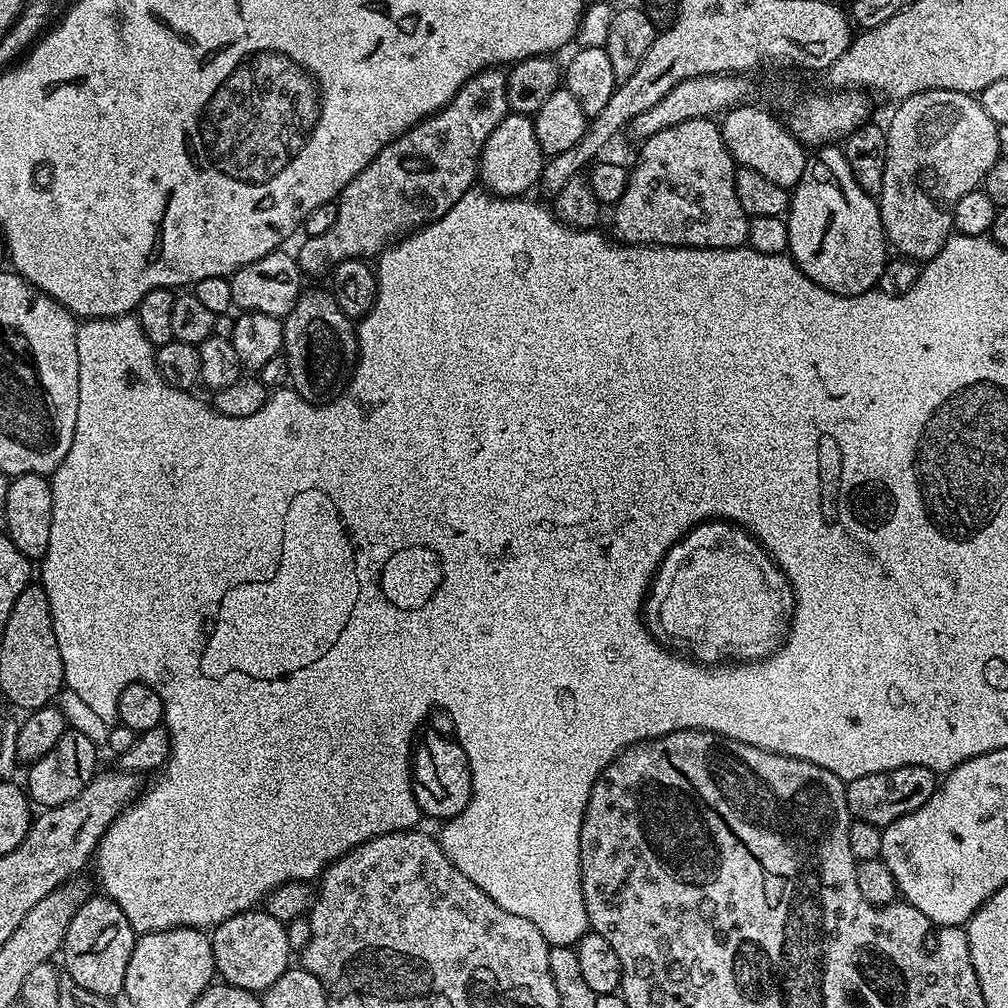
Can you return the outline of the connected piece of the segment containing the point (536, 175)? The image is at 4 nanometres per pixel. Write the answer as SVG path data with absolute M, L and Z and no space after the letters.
M509 114L505 120L498 122L494 134L490 134L486 140L480 155L479 183L489 193L498 196L523 197L527 188L535 189L539 185L545 159L546 153L540 145L533 117L528 114Z

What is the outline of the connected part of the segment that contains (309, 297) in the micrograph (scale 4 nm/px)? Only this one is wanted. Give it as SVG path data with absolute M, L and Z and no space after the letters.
M316 288L313 292L301 291L294 310L283 317L284 347L282 355L288 362L291 387L303 400L315 401L328 384L351 377L358 359L356 328L353 321L340 309L331 291Z

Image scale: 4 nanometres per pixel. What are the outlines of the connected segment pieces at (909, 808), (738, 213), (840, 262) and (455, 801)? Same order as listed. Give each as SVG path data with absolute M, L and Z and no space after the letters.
M898 766L894 770L871 772L847 781L844 797L849 817L883 826L918 810L936 792L937 773L926 766Z
M701 118L690 122L678 122L678 126L670 126L666 130L658 130L646 141L639 145L640 157L636 160L636 165L631 165L628 173L628 185L622 194L622 198L614 206L616 212L612 216L612 228L615 239L625 244L672 244L676 248L742 248L748 242L748 211L738 200L738 190L736 189L737 163L730 154L726 142L720 133L720 125L715 119Z
M820 146L815 152L807 172L790 192L790 203L786 213L787 255L792 257L792 261L799 266L802 274L806 274L806 278L830 290L835 296L861 296L862 293L871 292L877 287L879 276L890 259L890 245L888 237L884 234L880 205L873 193L858 186L850 170L850 162L844 156L843 147Z
M425 731L424 737L419 737L418 743L414 748L412 762L412 789L416 795L416 801L421 813L425 817L437 816L440 822L447 822L453 816L466 810L470 798L472 797L472 768L468 765L468 755L464 748L451 736L443 736L441 732Z

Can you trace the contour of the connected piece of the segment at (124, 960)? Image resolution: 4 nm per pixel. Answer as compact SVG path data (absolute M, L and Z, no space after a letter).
M103 894L95 895L77 907L70 926L64 931L63 971L67 979L83 988L89 997L119 997L124 991L126 966L130 962L138 934L115 902Z

